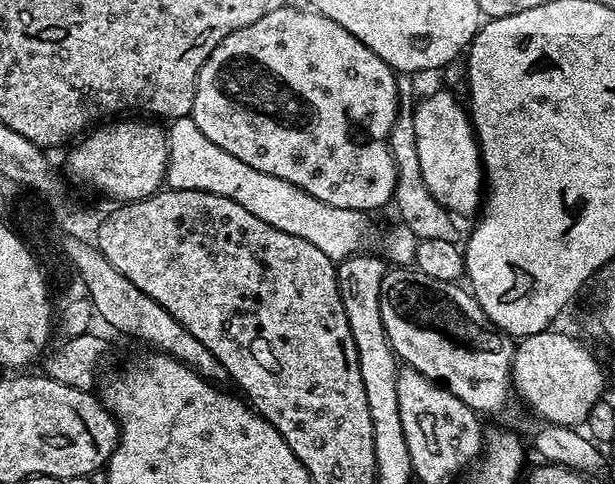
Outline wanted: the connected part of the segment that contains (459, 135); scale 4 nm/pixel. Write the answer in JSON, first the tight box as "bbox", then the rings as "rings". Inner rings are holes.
{"bbox":[413,92,486,214],"rings":[[[455,92],[432,93],[413,111],[414,132],[418,145],[419,166],[430,195],[453,214],[475,214],[482,205],[482,190],[486,174],[480,160],[480,147],[476,144],[476,131],[467,108],[460,106]]]}

